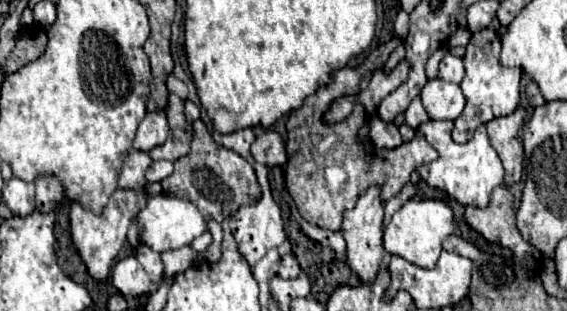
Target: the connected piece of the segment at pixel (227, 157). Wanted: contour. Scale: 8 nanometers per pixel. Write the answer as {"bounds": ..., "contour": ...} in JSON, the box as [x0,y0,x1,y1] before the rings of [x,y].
{"bounds":[162,119,262,223],"contour":[[[200,119],[194,121],[192,151],[174,163],[174,173],[162,181],[162,187],[164,195],[188,199],[198,207],[206,221],[214,219],[218,223],[222,223],[226,217],[232,217],[242,205],[252,205],[260,201],[262,195],[254,167],[238,153],[218,145]]]}

